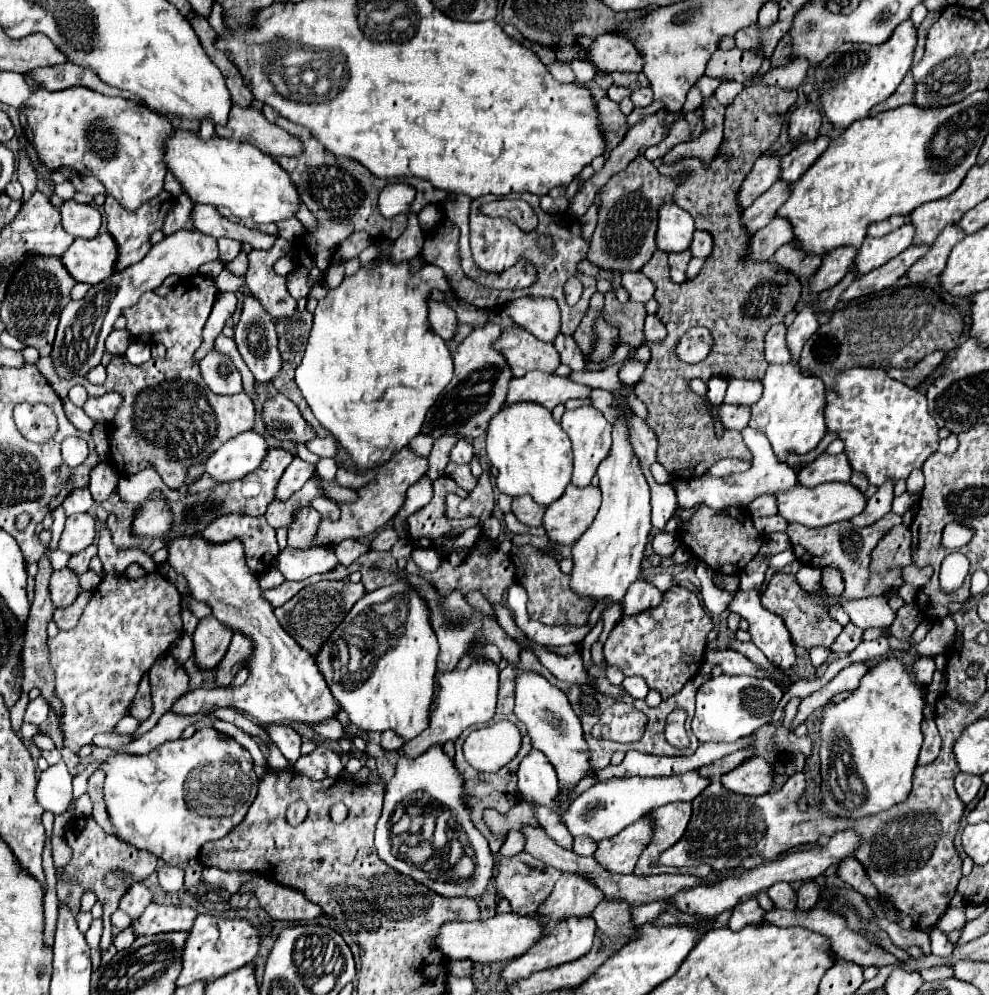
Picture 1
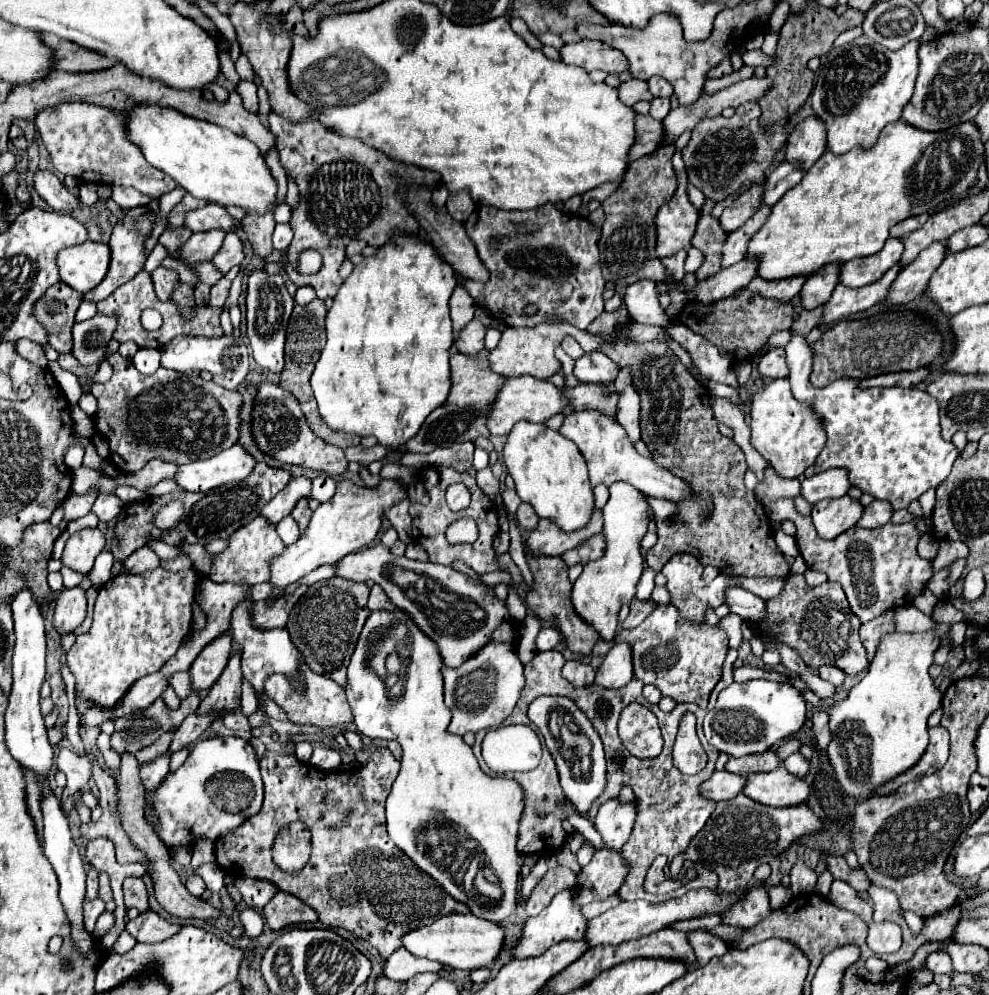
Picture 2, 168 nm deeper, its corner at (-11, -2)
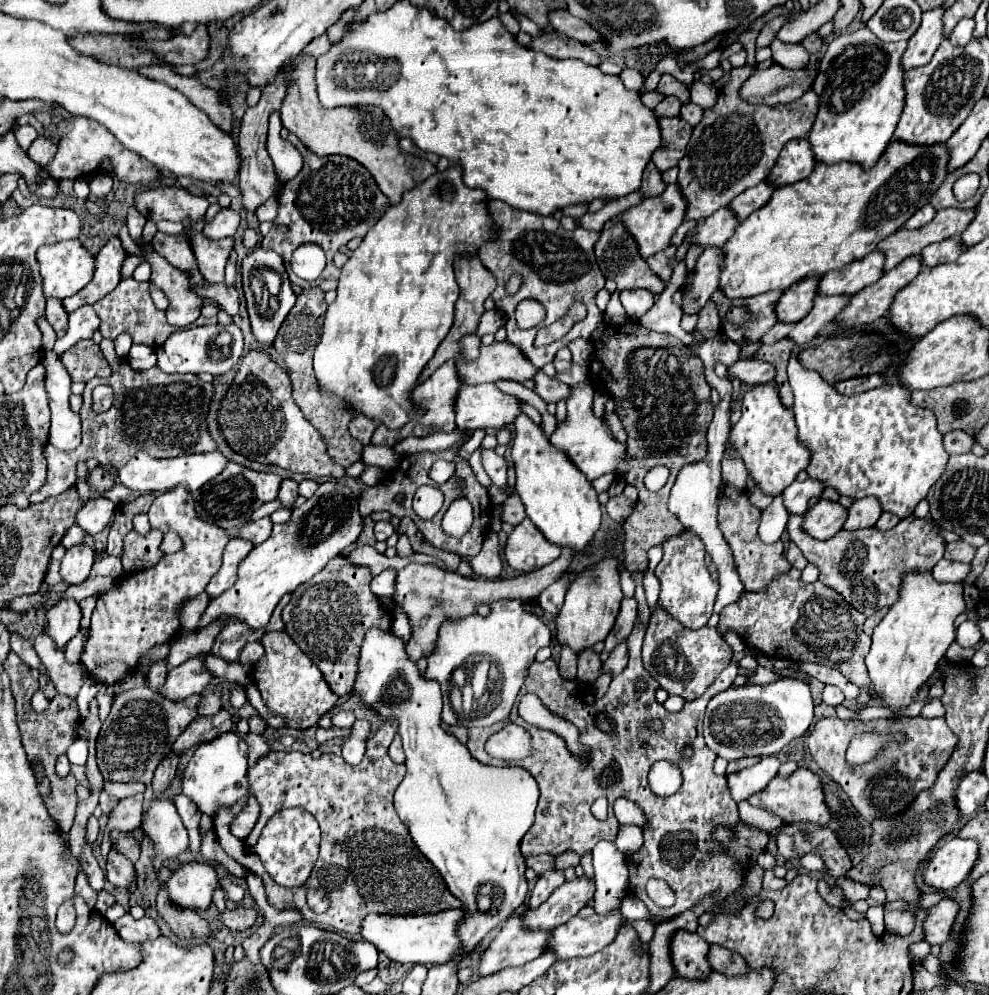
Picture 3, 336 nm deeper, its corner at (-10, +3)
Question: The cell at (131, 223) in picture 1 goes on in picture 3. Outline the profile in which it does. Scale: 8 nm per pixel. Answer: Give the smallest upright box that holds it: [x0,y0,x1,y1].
[63,236,127,312]

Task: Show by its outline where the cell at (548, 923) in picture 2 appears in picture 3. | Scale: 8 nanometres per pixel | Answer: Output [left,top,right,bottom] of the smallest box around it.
[479,914,551,976]

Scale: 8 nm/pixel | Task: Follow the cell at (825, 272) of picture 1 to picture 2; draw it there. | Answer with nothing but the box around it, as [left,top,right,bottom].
[800,265,840,309]

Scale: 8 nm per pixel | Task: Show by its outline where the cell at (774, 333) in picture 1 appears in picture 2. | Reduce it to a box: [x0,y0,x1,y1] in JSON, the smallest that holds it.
[758,349,788,379]

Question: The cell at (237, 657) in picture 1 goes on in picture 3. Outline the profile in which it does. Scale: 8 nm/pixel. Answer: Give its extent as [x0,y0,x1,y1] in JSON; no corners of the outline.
[173,710,235,752]

